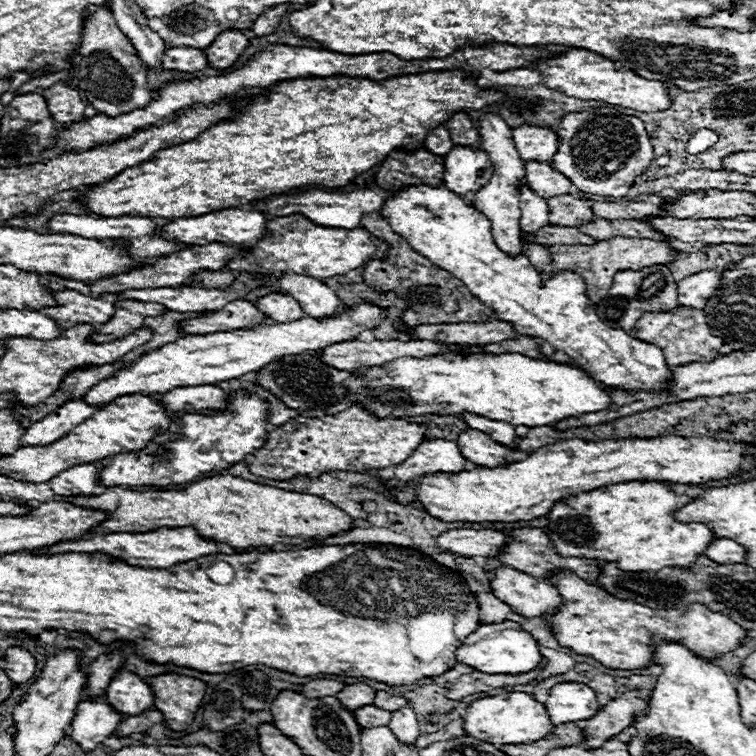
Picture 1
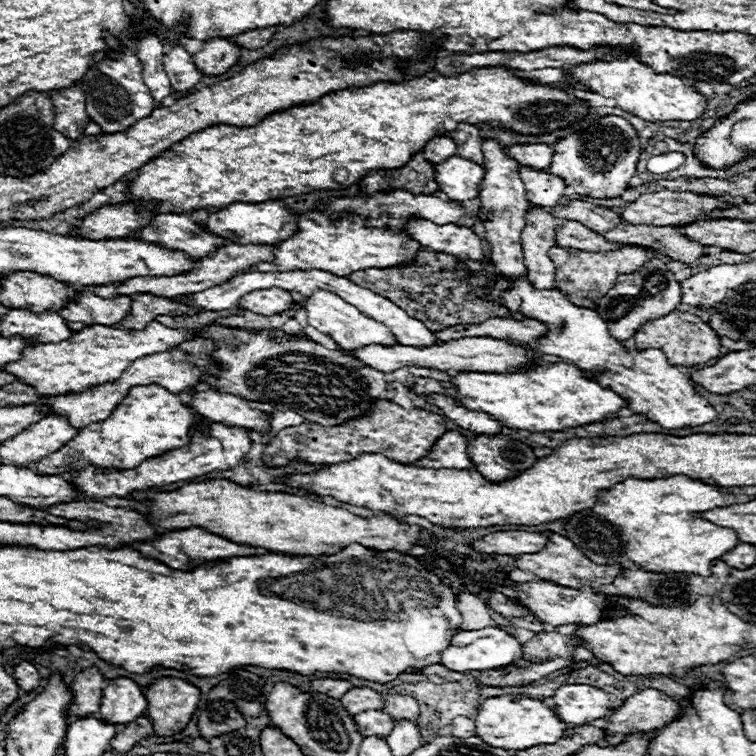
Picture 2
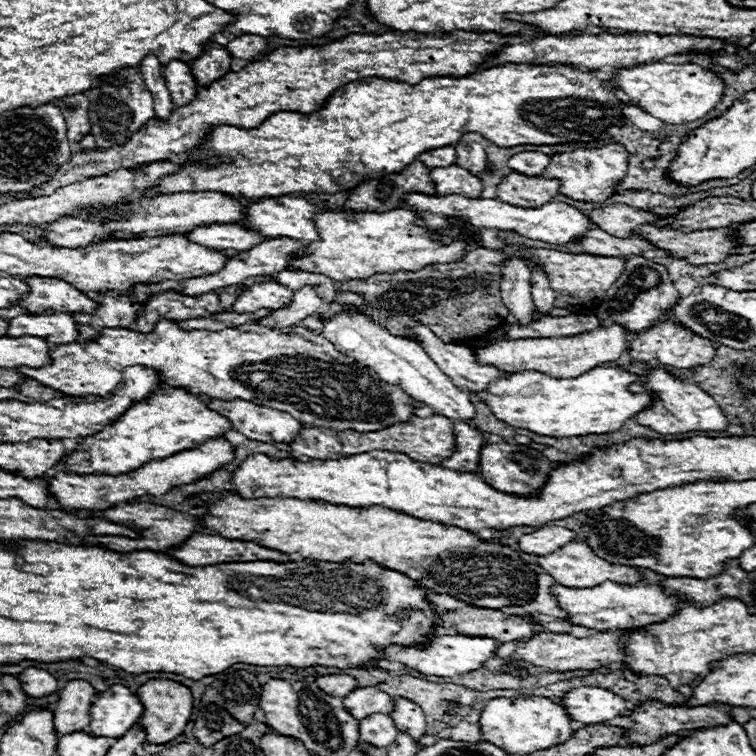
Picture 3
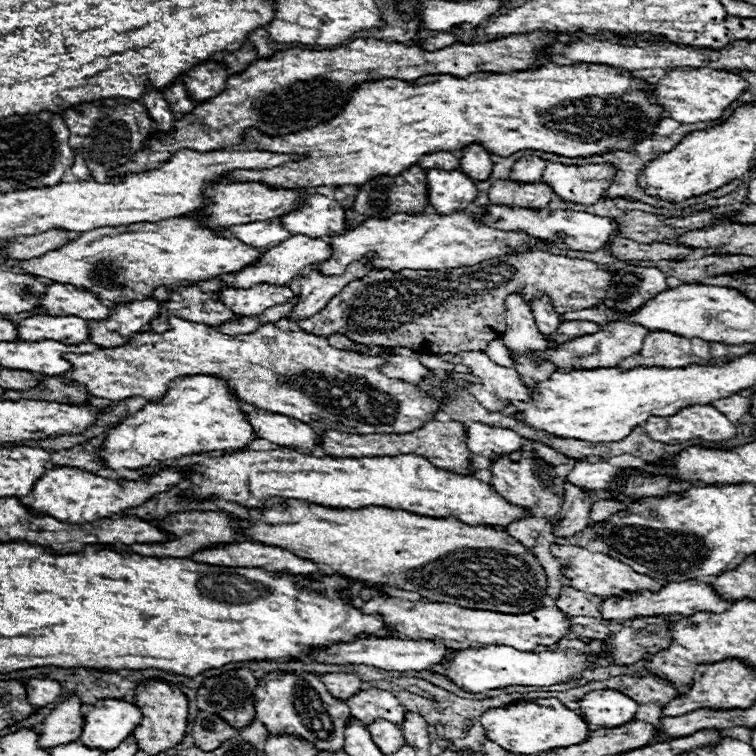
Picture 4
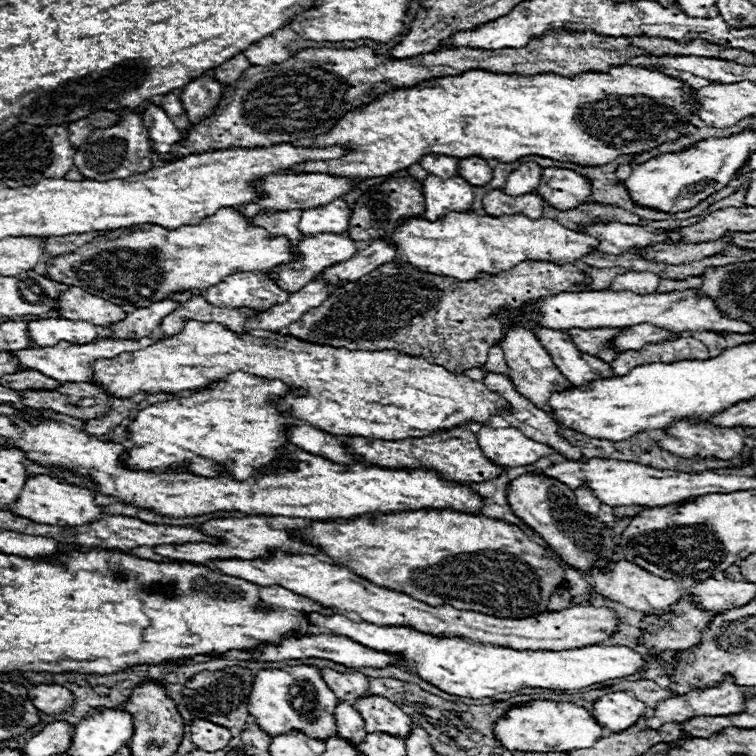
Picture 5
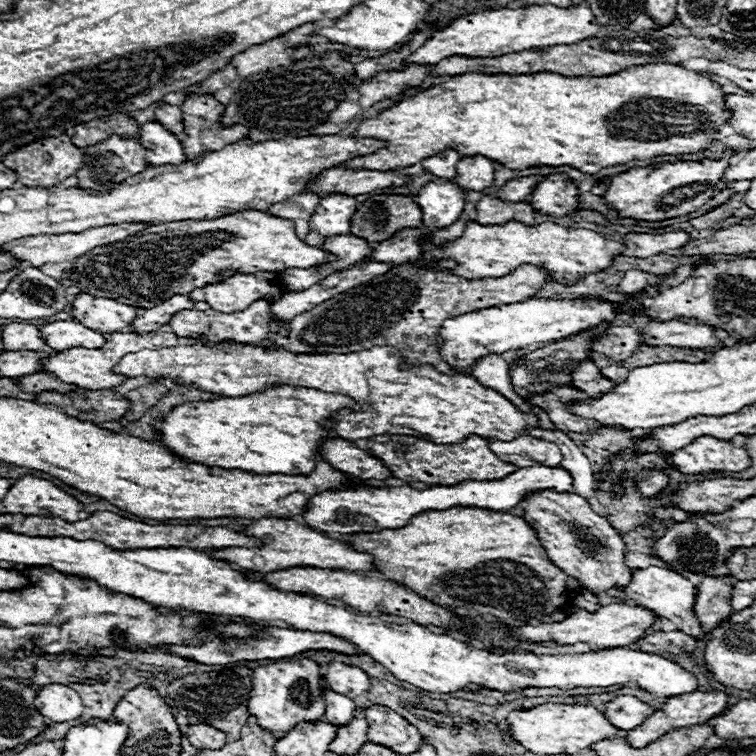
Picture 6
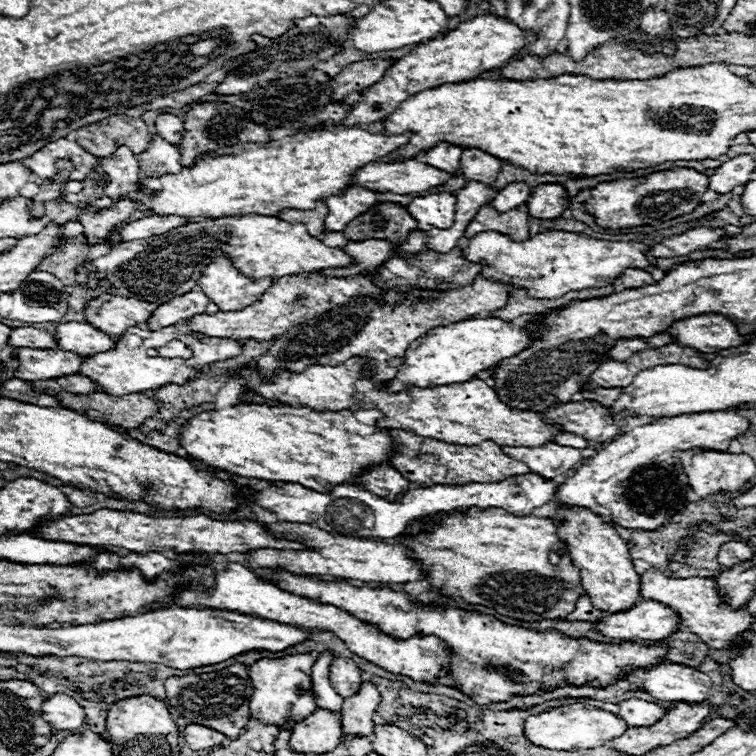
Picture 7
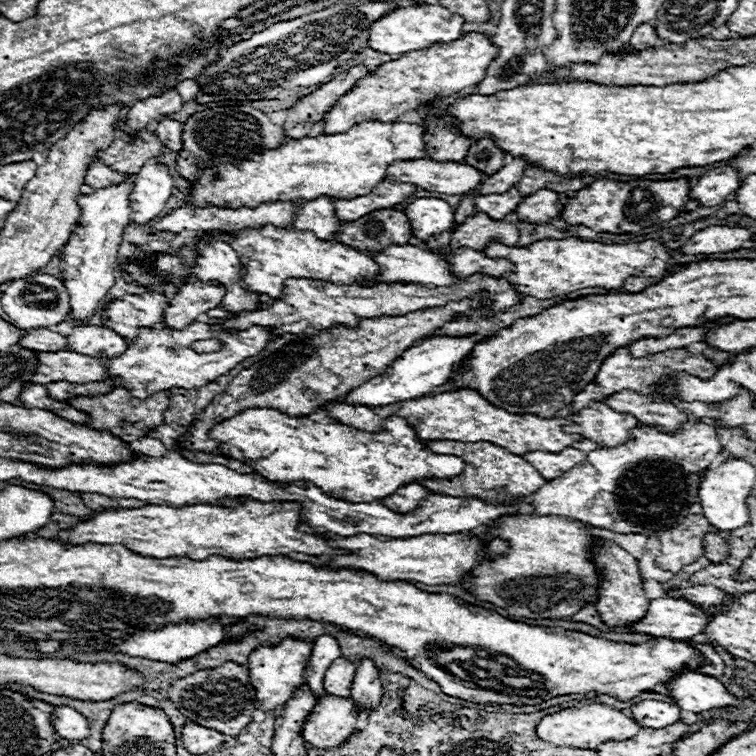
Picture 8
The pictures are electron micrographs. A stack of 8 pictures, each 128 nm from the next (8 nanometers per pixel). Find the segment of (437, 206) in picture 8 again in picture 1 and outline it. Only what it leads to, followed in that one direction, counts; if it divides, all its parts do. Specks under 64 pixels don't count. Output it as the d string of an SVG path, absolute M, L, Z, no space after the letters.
M454 146L444 158L444 186L454 194L480 190L494 174L494 166L484 148L472 150L468 146Z

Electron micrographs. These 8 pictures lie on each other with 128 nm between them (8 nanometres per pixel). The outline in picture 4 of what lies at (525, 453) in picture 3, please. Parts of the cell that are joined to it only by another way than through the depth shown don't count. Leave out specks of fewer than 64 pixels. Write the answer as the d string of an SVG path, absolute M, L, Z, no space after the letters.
M496 456L492 460L492 488L508 502L512 502L514 506L522 506L522 508L530 508L534 516L546 516L552 518L552 522L556 524L560 520L560 508L562 508L562 500L564 500L564 484L566 480L560 478L554 472L554 466L548 464L542 458L520 458L520 460L512 460L510 456Z

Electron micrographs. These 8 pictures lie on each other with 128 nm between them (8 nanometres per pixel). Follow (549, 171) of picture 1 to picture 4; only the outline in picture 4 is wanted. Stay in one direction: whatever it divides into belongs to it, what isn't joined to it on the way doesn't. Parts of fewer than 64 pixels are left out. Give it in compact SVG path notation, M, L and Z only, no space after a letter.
M496 180L488 192L488 198L490 204L540 210L550 204L552 194L552 188L544 182L534 182L532 186L516 186L512 180Z

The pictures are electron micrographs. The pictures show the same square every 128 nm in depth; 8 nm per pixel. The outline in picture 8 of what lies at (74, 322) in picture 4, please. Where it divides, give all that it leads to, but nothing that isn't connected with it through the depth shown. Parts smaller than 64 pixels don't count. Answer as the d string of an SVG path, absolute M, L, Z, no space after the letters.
M74 326L72 332L66 336L70 350L80 350L80 354L96 354L98 358L112 358L126 350L126 340L118 336L114 330L104 326Z

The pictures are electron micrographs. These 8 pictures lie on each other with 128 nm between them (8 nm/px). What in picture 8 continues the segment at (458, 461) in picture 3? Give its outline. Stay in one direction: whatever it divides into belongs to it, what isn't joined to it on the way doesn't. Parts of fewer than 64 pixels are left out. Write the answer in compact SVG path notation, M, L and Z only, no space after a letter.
M568 448L562 452L528 452L528 454L522 454L522 458L526 462L530 462L532 466L536 466L536 470L540 474L544 474L544 478L552 480L552 478L560 478L560 474L564 474L570 468L574 468L576 464L584 462L586 452Z

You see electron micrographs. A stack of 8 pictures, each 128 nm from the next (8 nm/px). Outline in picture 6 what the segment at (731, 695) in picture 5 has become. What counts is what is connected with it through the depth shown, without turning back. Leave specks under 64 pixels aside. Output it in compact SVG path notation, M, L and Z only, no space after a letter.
M692 692L692 694L682 694L682 696L676 696L676 698L668 698L664 702L664 706L660 706L660 710L656 710L652 714L652 718L646 718L644 724L640 724L634 730L626 732L626 740L634 748L644 748L646 744L660 738L662 734L666 734L672 728L704 724L706 720L722 714L726 708L728 708L728 694L724 694L724 692Z

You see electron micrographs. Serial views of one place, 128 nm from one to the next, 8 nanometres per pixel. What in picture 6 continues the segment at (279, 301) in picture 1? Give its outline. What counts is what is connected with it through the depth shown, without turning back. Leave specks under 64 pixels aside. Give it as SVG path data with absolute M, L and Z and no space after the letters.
M236 272L224 282L208 284L204 288L206 302L218 312L238 312L248 308L252 302L266 298L276 302L282 298L284 286L278 274L240 274Z

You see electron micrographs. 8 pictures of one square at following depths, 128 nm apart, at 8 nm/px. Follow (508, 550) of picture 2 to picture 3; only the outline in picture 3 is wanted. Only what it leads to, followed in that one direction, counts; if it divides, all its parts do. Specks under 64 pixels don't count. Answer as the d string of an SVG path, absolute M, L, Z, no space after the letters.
M544 526L532 534L520 536L518 538L518 550L526 552L526 554L544 556L544 554L558 550L560 546L564 546L572 538L576 538L576 534L572 530L566 530L560 526Z

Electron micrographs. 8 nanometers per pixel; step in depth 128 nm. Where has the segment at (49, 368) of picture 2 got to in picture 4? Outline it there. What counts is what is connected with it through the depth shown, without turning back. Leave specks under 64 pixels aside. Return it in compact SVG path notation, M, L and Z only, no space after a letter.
M172 316L168 320L170 330L156 334L156 332L136 332L130 340L116 348L100 348L92 354L64 354L68 362L72 362L72 370L68 374L60 374L64 382L78 382L82 384L90 396L108 398L112 402L140 396L148 402L160 402L166 392L168 384L180 376L216 376L228 382L228 388L240 398L240 402L252 404L262 410L270 410L276 414L284 414L296 420L306 422L314 428L316 434L324 430L340 430L346 434L378 434L378 432L412 432L424 426L428 420L434 418L434 412L440 408L440 400L426 396L414 384L404 380L392 380L378 372L378 366L384 364L378 356L362 356L356 352L338 350L328 344L324 336L304 334L304 330L280 330L274 324L264 324L250 334L236 334L228 336L216 332L212 326L188 322L184 318Z

